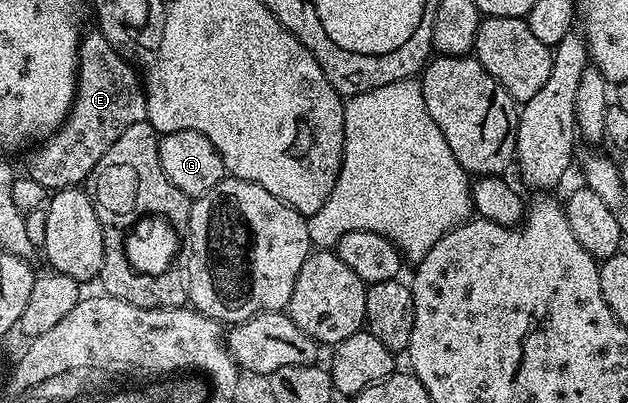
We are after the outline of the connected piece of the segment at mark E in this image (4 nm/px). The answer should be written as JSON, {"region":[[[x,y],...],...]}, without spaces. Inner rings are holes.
{"region":[[[92,28],[80,40],[80,66],[76,69],[76,98],[72,110],[59,128],[27,151],[27,177],[38,180],[38,184],[50,192],[87,183],[94,164],[110,152],[110,144],[114,144],[130,124],[143,122],[147,116],[148,95],[137,71],[99,29]]]}

